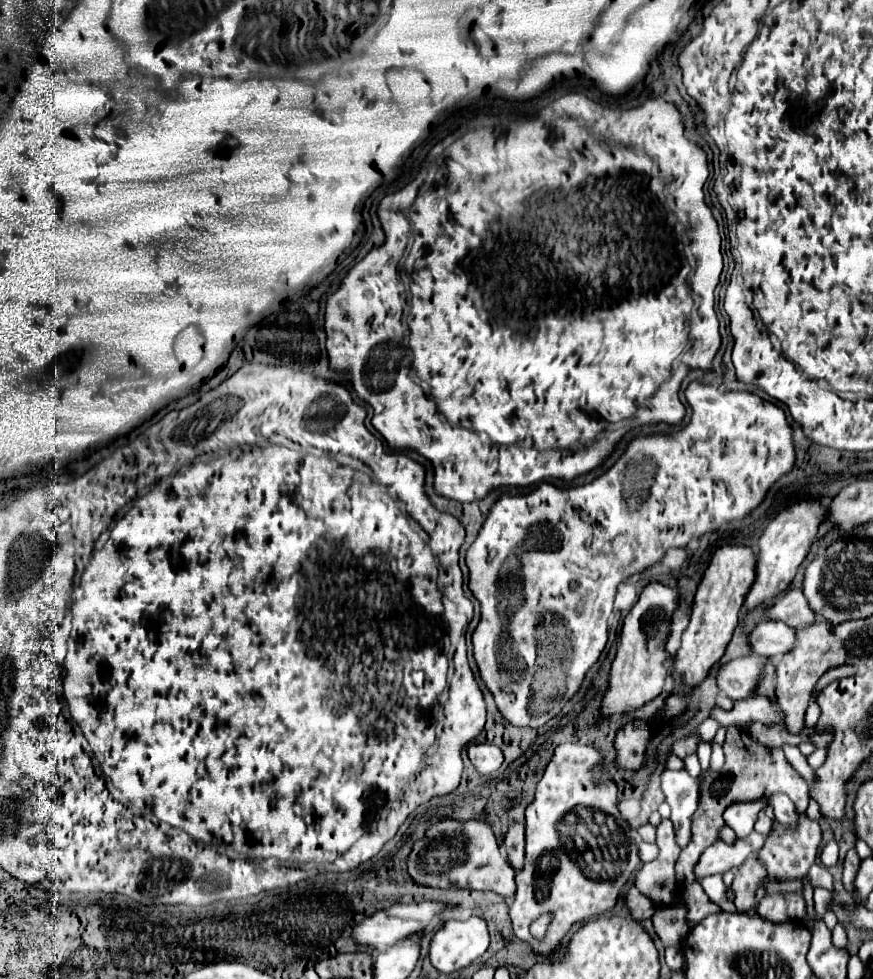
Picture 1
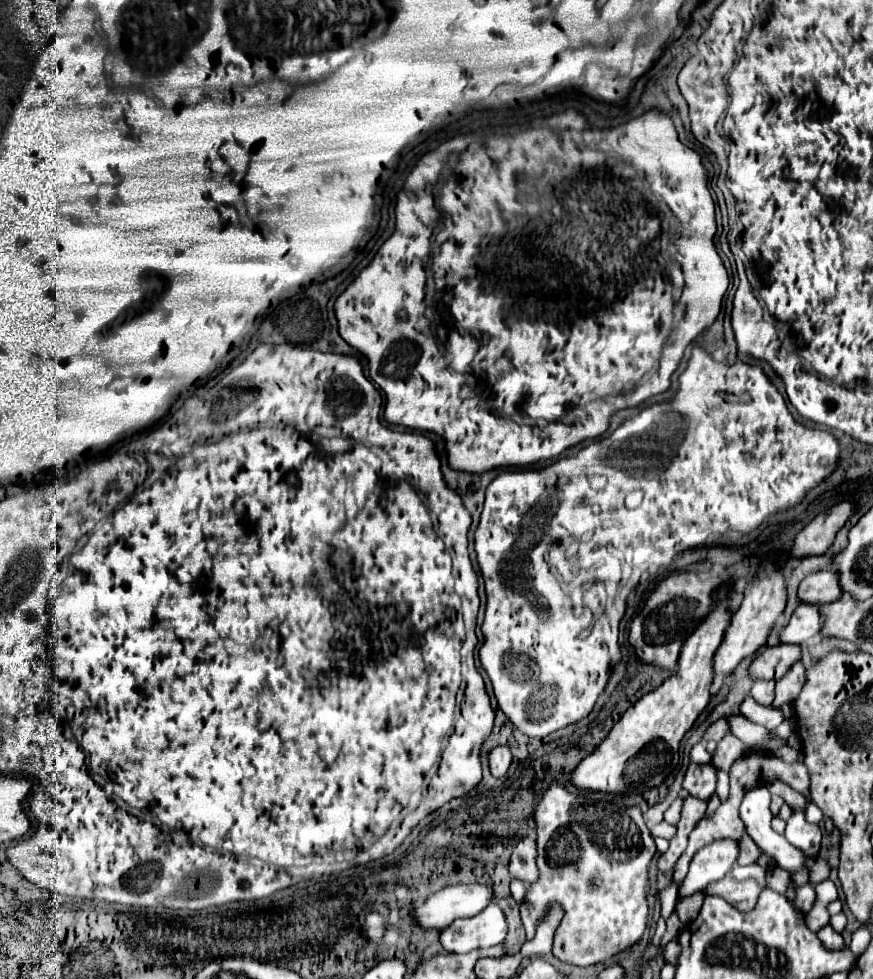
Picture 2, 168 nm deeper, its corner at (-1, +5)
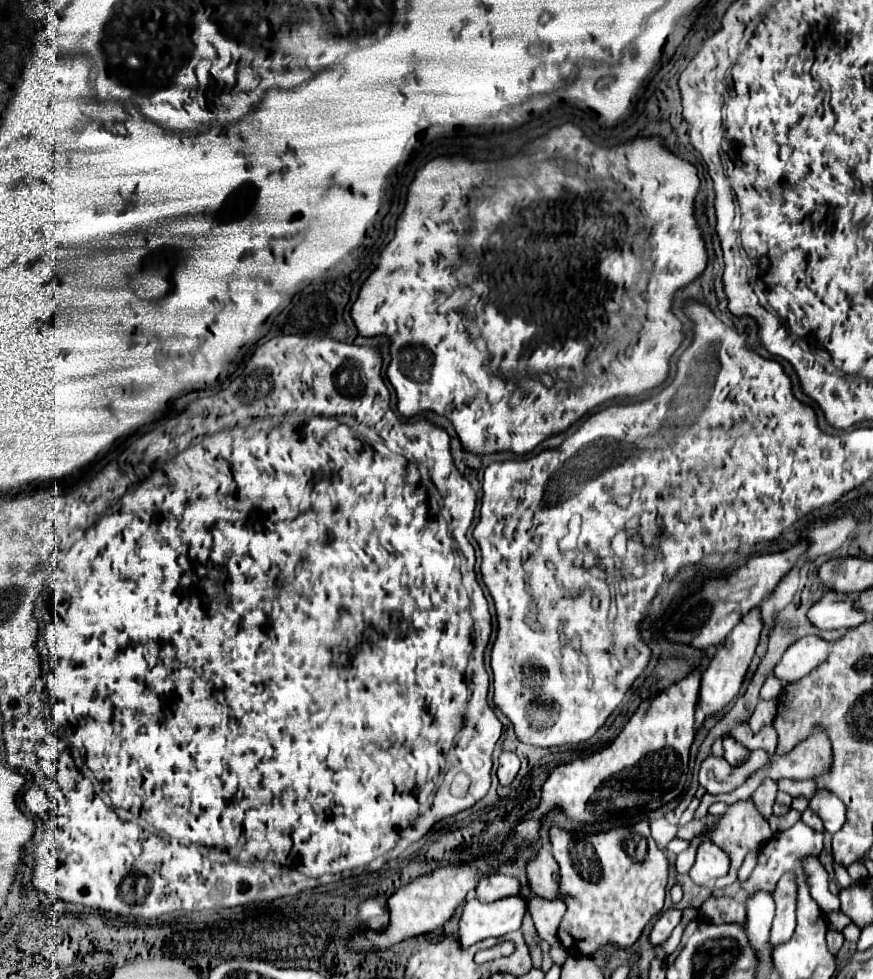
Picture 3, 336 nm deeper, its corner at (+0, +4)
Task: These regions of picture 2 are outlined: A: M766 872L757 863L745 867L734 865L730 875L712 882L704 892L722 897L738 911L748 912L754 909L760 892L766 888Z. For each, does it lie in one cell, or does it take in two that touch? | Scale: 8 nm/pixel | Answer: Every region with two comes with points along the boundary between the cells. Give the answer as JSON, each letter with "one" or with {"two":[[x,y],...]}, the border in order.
{"A":{"two":[[730,875],[737,880],[752,878],[762,889]]}}

